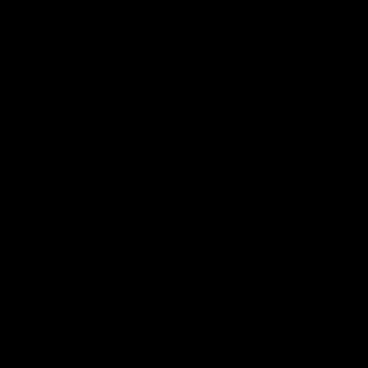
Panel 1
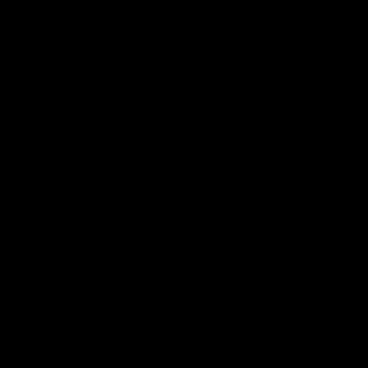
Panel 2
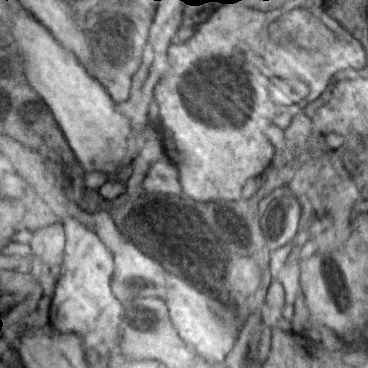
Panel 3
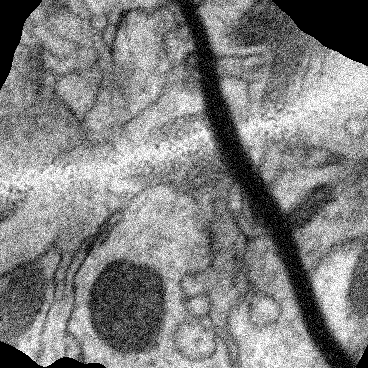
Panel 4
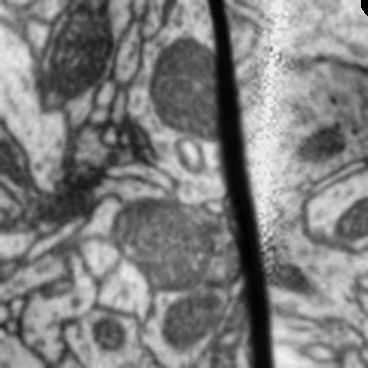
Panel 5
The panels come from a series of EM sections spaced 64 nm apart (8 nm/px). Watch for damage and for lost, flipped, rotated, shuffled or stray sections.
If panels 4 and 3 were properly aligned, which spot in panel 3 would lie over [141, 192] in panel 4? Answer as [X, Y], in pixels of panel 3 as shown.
[182, 189]

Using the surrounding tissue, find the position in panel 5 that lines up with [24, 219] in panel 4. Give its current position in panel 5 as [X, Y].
[28, 143]

